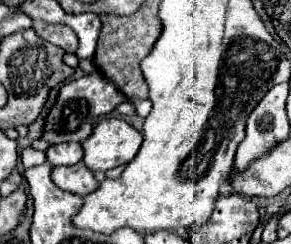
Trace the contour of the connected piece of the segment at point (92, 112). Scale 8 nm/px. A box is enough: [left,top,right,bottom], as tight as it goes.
[41,72,127,144]

